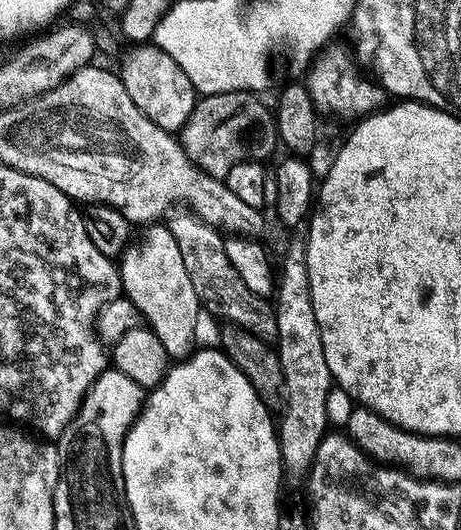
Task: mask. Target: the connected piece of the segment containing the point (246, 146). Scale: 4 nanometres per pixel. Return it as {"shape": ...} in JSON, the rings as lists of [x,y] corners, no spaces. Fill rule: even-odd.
{"shape":[[[232,90],[222,94],[207,94],[198,97],[191,116],[179,131],[179,141],[185,148],[185,155],[200,170],[222,180],[227,176],[227,172],[231,172],[231,168],[235,168],[235,164],[250,160],[265,160],[273,149],[278,149],[279,139],[274,111],[270,107],[268,110],[257,98],[260,97],[248,90]]]}

